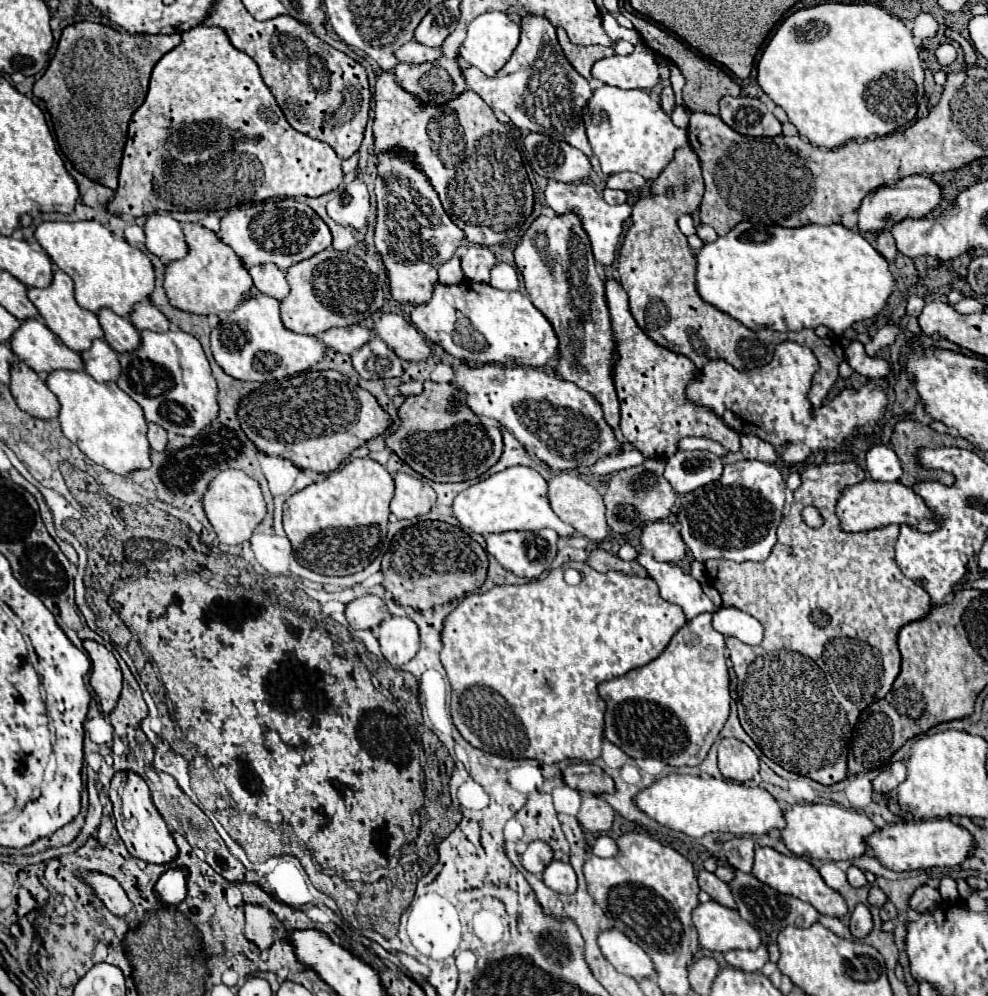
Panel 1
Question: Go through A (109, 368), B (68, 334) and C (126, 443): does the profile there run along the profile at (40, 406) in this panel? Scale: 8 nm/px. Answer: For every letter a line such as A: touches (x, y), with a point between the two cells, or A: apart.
A: apart
B: apart
C: touches (54, 395)

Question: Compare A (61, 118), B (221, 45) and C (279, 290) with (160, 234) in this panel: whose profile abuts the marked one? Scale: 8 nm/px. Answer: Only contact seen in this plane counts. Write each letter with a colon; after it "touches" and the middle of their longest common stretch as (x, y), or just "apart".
A: apart
B: touches (157, 212)
C: apart

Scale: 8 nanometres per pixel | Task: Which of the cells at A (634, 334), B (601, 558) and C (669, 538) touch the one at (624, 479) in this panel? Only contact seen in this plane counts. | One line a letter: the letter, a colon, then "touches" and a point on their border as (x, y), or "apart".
A: touches (656, 458)
B: apart
C: touches (653, 521)

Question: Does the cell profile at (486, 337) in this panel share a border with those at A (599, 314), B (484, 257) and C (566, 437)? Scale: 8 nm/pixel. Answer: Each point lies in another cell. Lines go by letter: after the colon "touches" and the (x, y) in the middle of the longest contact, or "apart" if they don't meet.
A: touches (548, 323)
B: touches (476, 281)
C: touches (500, 364)

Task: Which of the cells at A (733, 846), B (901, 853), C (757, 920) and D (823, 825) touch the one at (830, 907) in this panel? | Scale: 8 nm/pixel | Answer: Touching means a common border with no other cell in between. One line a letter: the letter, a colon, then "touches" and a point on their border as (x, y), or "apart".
A: touches (753, 859)
B: apart
C: touches (786, 894)
D: touches (802, 857)

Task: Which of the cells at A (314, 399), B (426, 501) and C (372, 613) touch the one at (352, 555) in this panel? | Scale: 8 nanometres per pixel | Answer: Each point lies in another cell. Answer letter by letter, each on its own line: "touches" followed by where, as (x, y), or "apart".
A: touches (339, 465)
B: touches (393, 493)
C: apart

